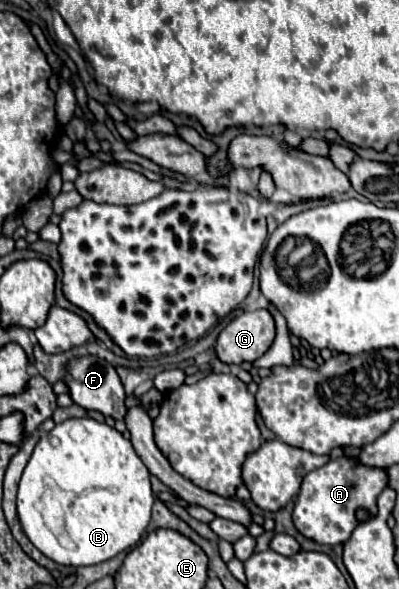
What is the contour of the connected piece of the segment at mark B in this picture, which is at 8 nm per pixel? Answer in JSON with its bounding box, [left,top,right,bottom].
[17,417,153,567]

